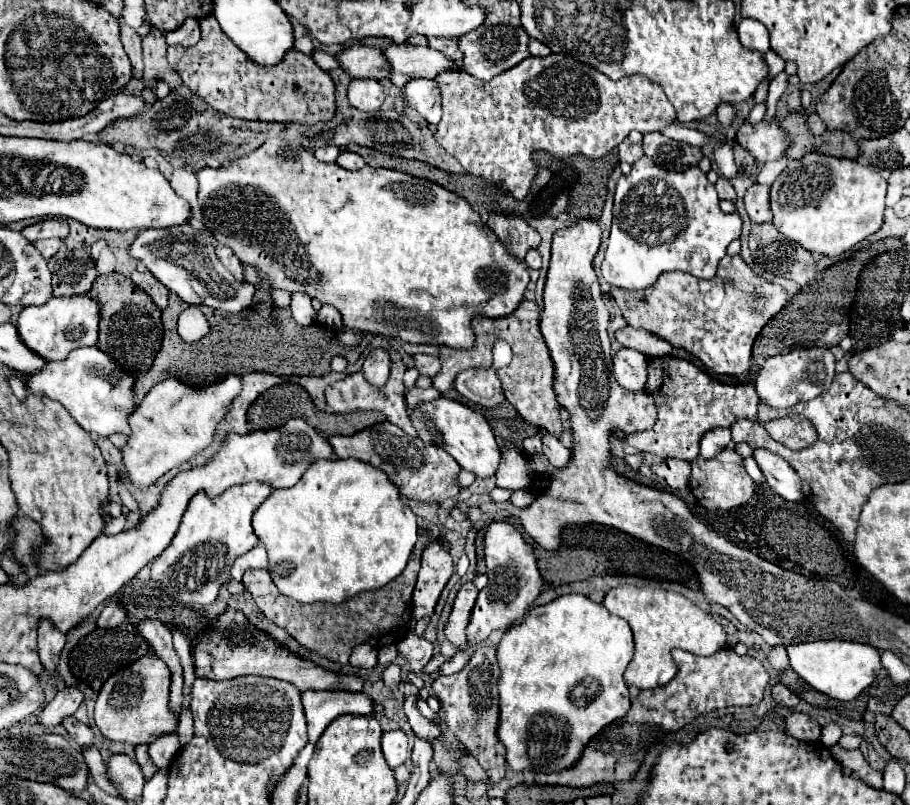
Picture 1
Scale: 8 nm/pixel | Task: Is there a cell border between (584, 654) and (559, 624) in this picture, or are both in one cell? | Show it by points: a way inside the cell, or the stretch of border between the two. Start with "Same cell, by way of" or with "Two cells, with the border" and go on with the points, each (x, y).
Same cell, by way of (564, 629)

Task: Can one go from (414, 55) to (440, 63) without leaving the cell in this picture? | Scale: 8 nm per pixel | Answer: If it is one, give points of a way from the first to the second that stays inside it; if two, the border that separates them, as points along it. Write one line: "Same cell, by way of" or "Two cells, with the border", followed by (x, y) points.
Same cell, by way of (427, 57)

